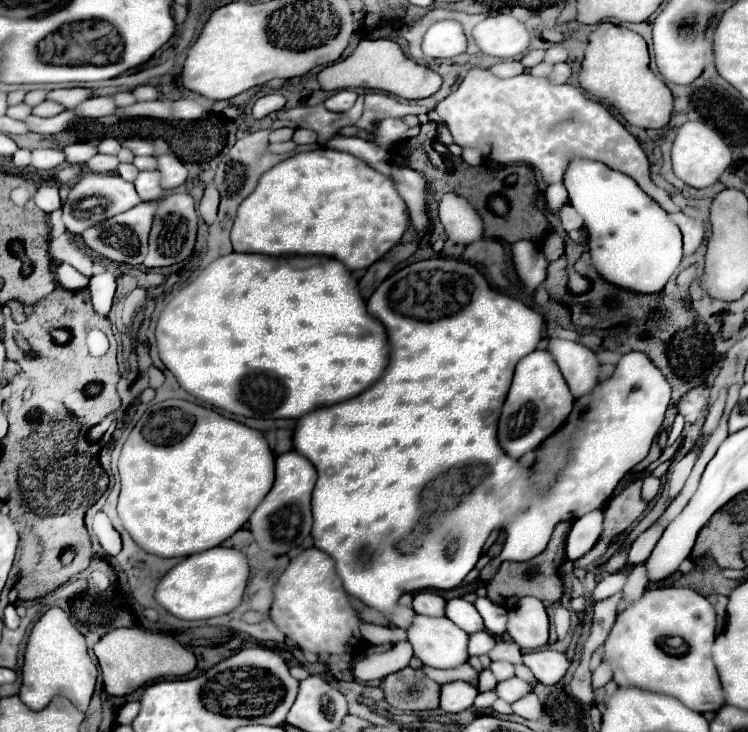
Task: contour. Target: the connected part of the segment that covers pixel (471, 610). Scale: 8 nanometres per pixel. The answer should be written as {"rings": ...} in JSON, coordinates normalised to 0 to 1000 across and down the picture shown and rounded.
{"rings":[[[604,817],[596,822],[596,842],[620,863],[631,866],[631,863],[642,863],[647,861],[647,850],[644,842],[639,839],[639,833],[634,831],[634,825],[623,822],[620,817]]]}

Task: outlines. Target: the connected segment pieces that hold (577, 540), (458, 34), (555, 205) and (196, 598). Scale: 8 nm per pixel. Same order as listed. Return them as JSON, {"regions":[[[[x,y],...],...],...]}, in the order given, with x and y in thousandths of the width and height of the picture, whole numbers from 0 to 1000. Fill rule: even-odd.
{"regions":[[[[805,697],[773,708],[762,721],[762,732],[757,735],[759,765],[773,765],[775,760],[781,760],[799,738],[802,727],[805,727]]],[[[591,27],[572,38],[564,55],[564,71],[572,79],[604,79],[623,68],[623,49],[610,27]]],[[[738,251],[733,257],[733,262],[727,262],[727,276],[730,276],[730,284],[738,290],[738,292],[746,292],[751,281],[759,279],[759,262],[754,257],[754,251]]],[[[281,749],[251,760],[233,773],[209,801],[209,822],[243,847],[275,847],[310,836],[326,811],[332,792],[329,760],[313,749]]]]}

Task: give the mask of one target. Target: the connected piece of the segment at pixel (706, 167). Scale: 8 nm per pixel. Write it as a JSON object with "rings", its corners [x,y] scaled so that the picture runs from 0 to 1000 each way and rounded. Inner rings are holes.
{"rings":[[[917,167],[904,178],[898,197],[898,232],[901,238],[925,257],[947,257],[979,221],[979,205],[968,194],[965,183],[947,167]]]}

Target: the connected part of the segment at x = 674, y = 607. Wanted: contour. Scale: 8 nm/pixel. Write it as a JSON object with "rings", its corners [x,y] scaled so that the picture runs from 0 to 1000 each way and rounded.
{"rings":[[[869,803],[856,820],[845,822],[834,836],[826,839],[813,874],[805,880],[805,902],[813,904],[818,915],[818,929],[832,940],[858,940],[866,945],[880,945],[901,951],[928,973],[957,973],[968,964],[968,945],[952,904],[957,839],[955,828],[933,809],[922,803]]]}

